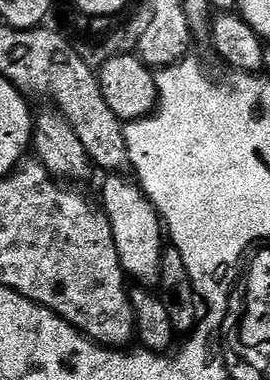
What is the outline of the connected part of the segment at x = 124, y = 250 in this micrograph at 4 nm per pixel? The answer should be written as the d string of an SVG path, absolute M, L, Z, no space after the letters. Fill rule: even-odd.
M110 174L102 184L100 207L110 218L112 238L116 242L116 254L122 263L122 271L134 282L157 281L162 265L164 247L164 221L148 199L141 184L126 174Z

